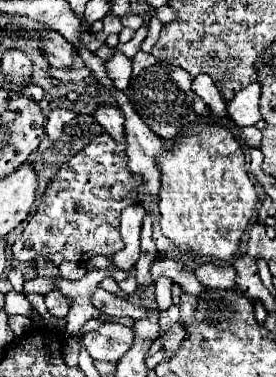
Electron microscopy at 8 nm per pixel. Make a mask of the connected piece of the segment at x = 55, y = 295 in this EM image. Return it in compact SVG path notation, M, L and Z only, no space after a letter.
M54 289L46 294L44 298L48 314L52 314L56 318L66 318L66 314L68 314L68 301L66 296L59 290Z

